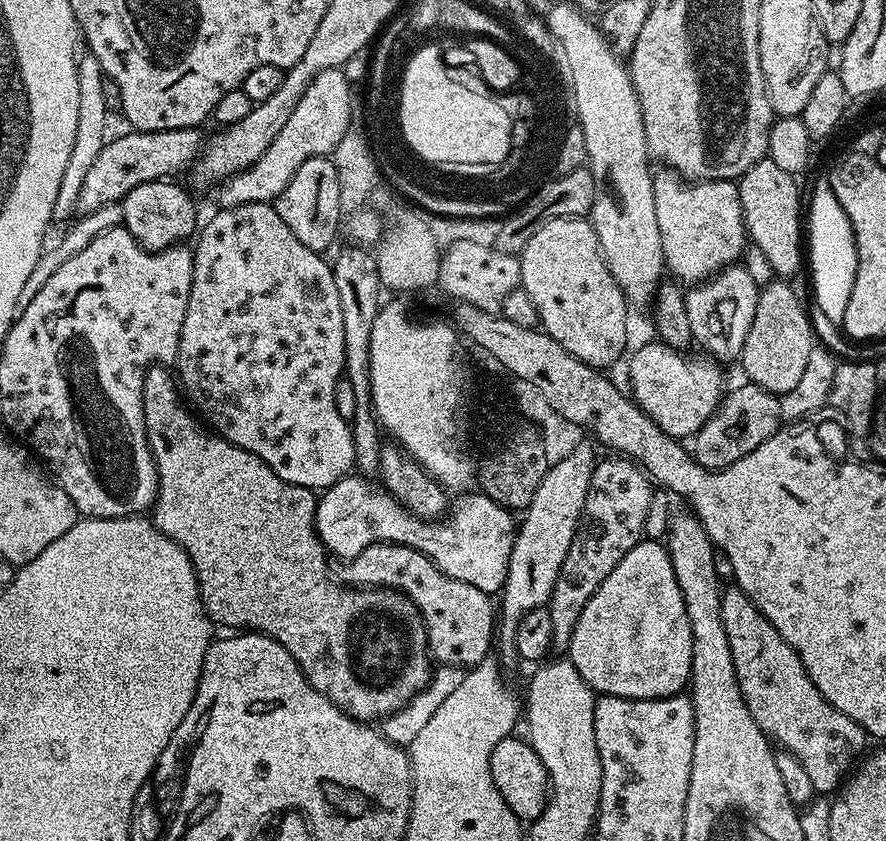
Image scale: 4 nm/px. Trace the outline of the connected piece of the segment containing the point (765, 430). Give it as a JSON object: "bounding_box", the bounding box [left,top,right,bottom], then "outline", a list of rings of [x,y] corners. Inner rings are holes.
{"bounding_box":[690,383,782,468],"outline":[[[743,383],[721,399],[716,413],[700,427],[691,441],[690,451],[704,468],[729,468],[738,462],[738,458],[746,458],[750,450],[758,450],[758,446],[762,446],[762,442],[766,442],[766,438],[770,438],[782,426],[780,396],[762,390],[762,386],[757,384]]]}

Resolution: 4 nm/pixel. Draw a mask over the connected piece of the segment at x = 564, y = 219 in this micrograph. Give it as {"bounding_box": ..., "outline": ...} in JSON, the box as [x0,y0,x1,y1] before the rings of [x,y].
{"bounding_box":[519,214,630,370],"outline":[[[571,214],[553,216],[539,225],[536,233],[525,239],[524,247],[519,249],[520,285],[530,294],[534,306],[540,315],[538,324],[547,332],[554,342],[558,342],[574,358],[591,368],[608,370],[608,367],[619,358],[628,344],[628,311],[630,305],[624,298],[624,291],[614,282],[600,252],[598,234],[592,228],[592,221]]]}

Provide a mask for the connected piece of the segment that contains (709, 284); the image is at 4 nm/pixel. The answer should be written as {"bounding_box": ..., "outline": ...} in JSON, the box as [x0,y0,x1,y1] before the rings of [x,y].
{"bounding_box":[684,266,760,362],"outline":[[[729,266],[685,291],[684,301],[690,314],[692,339],[705,348],[703,351],[711,359],[717,362],[739,361],[746,334],[750,334],[750,322],[754,322],[754,310],[758,310],[760,289],[743,267]]]}

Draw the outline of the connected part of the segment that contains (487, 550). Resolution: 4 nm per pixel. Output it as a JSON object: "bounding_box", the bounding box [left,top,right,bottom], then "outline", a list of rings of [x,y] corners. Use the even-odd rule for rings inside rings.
{"bounding_box":[316,474,516,594],"outline":[[[349,474],[343,476],[334,486],[323,489],[322,495],[316,502],[316,536],[324,544],[325,553],[337,556],[337,561],[347,562],[355,558],[358,554],[362,554],[362,550],[366,550],[375,544],[401,544],[410,550],[418,550],[426,558],[430,558],[434,562],[434,566],[438,566],[438,570],[442,570],[442,574],[446,574],[450,578],[458,578],[458,582],[470,582],[470,586],[478,586],[478,590],[489,594],[496,594],[503,589],[504,579],[506,578],[506,570],[510,562],[510,550],[512,543],[516,537],[516,528],[514,520],[512,524],[513,513],[509,509],[503,508],[498,502],[494,502],[489,496],[477,494],[477,496],[468,496],[465,500],[460,500],[451,505],[450,511],[443,518],[438,520],[420,520],[414,514],[410,514],[410,510],[406,510],[406,506],[402,506],[389,494],[388,489],[381,486],[379,483],[373,482],[371,479],[365,478],[360,474]]]}

